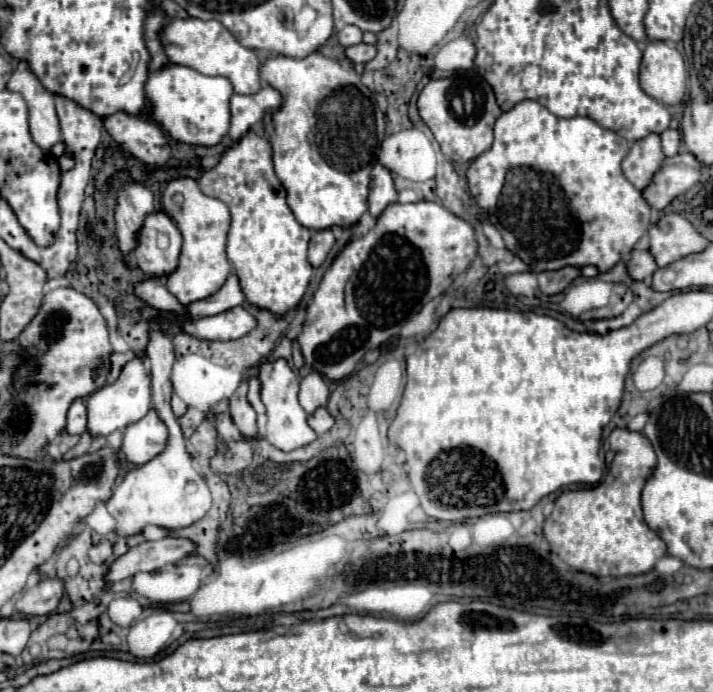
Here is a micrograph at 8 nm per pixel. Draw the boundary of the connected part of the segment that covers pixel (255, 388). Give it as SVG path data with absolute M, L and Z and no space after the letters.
M251 376L249 378L249 392L247 392L247 400L249 404L255 408L255 412L259 414L259 420L263 420L263 412L265 412L265 406L261 402L261 382L257 376Z

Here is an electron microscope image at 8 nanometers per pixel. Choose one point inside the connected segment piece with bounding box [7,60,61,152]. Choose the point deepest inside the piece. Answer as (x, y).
(43, 121)

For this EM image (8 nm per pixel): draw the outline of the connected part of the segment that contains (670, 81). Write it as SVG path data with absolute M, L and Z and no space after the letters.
M663 40L647 44L641 62L641 88L663 104L679 104L687 90L687 70L677 48Z

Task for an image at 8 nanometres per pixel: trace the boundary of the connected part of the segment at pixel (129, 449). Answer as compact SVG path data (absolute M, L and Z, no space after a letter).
M151 408L145 418L125 428L121 452L125 452L129 462L141 466L151 458L155 458L159 452L163 452L167 438L169 438L167 426Z

